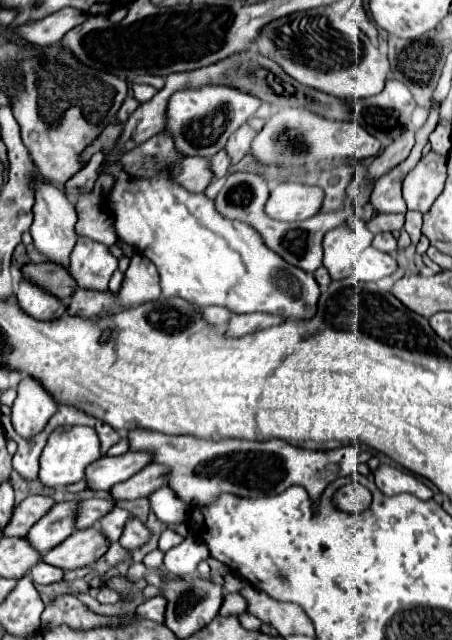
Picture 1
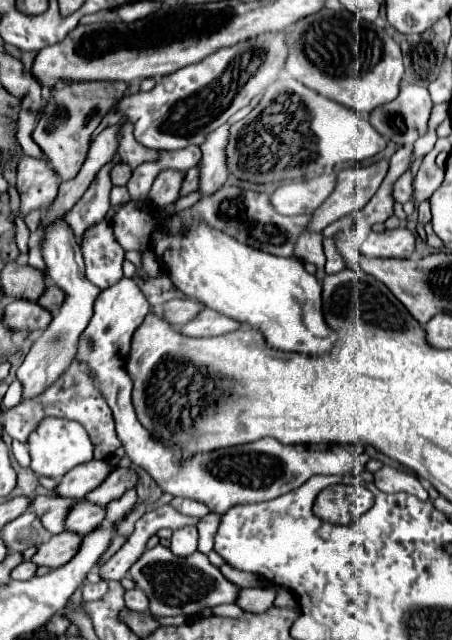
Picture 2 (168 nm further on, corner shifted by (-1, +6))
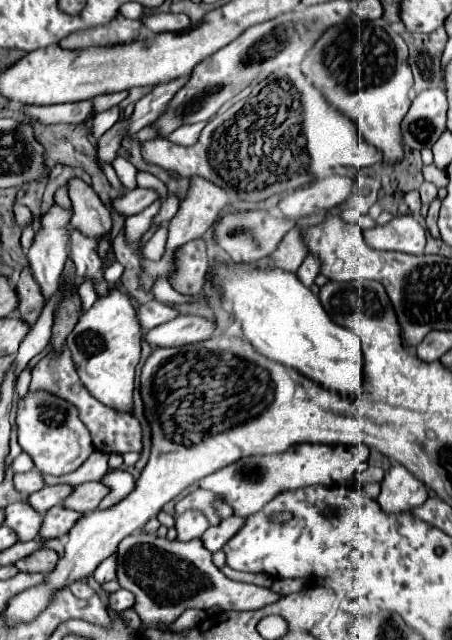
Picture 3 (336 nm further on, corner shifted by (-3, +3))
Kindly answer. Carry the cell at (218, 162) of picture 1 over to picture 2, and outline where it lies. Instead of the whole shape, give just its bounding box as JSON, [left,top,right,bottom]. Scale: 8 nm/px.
[181,166,199,196]

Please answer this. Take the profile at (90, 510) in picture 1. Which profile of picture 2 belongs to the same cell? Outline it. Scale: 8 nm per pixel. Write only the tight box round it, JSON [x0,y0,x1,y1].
[31,496,77,534]

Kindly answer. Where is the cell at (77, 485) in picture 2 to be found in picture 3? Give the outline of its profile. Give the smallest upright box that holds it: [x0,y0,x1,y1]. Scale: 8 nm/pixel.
[25,485,73,513]

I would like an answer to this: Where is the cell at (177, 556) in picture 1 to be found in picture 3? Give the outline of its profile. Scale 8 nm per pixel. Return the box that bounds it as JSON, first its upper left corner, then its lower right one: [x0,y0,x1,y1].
[175,509,209,541]

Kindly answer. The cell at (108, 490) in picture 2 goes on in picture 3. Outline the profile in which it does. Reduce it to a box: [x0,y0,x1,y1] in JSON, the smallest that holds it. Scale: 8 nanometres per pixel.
[63,481,107,513]

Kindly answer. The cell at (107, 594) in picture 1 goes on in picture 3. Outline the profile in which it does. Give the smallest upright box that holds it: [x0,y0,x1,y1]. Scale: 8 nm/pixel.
[69,581,95,599]

